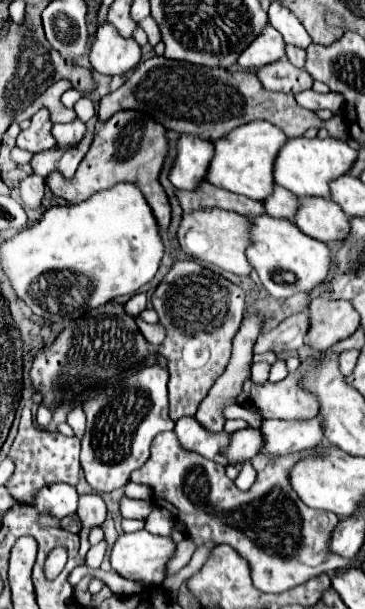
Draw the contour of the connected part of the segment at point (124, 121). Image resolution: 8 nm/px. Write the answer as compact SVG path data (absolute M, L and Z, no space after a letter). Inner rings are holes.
M119 111L107 123L97 127L95 139L87 155L81 159L75 175L67 179L59 171L53 171L47 177L47 187L51 189L55 197L67 203L79 203L79 201L89 199L97 191L115 187L115 183L129 181L133 185L139 185L147 205L151 207L157 219L159 231L163 233L167 231L169 221L171 221L171 207L157 179L165 155L167 155L167 137L165 137L165 129L159 127L159 123L147 119L147 115L137 115L137 111ZM115 143L117 143L117 153L115 153Z

